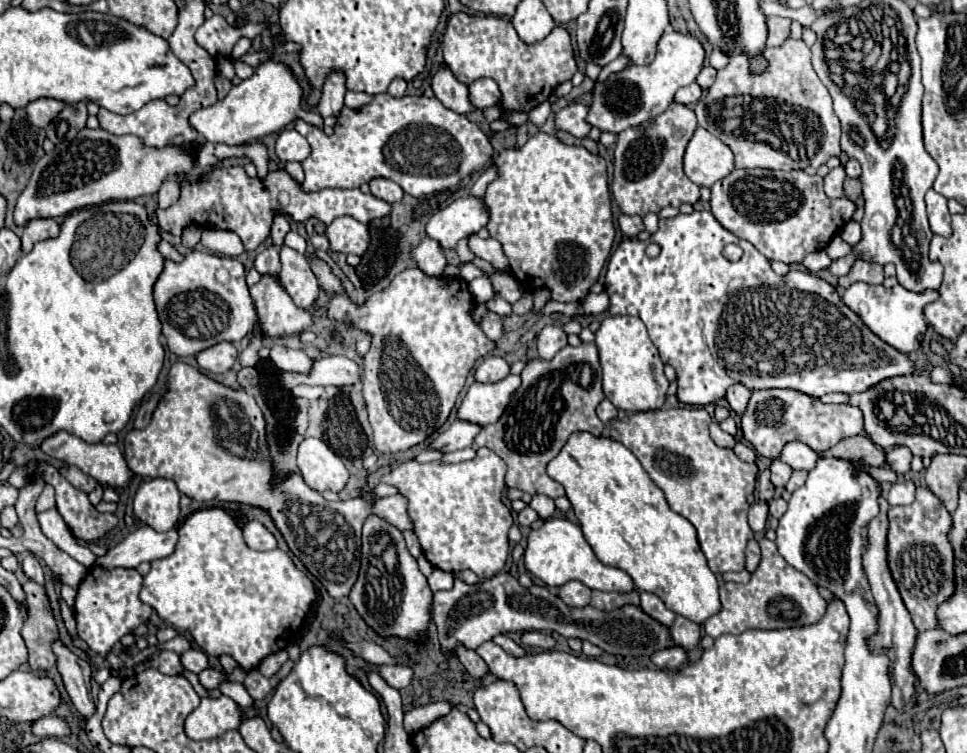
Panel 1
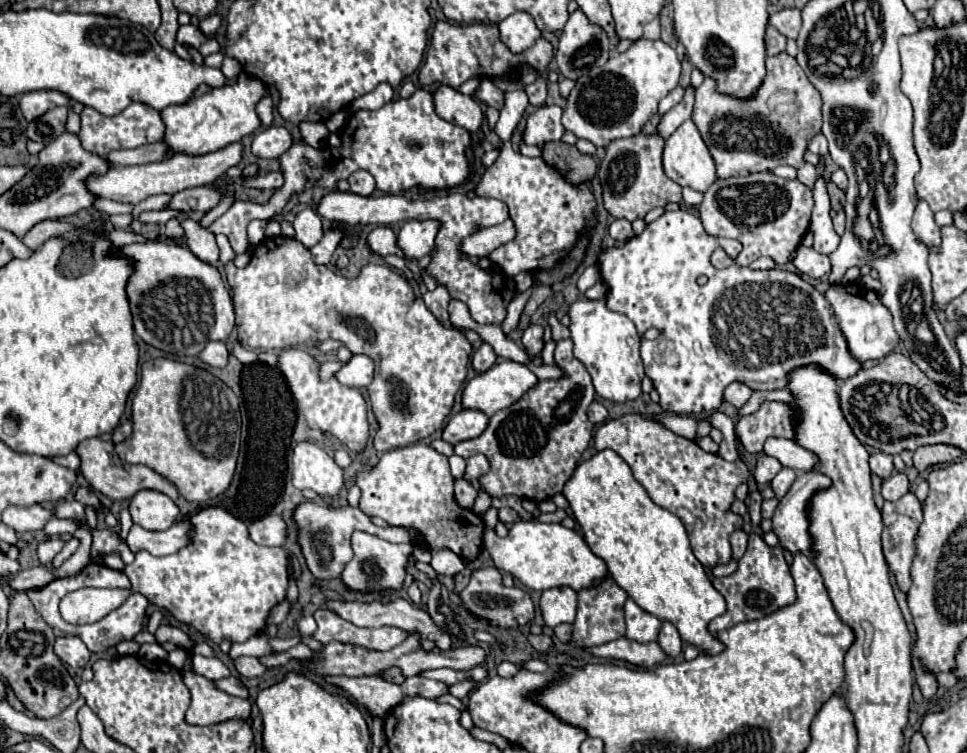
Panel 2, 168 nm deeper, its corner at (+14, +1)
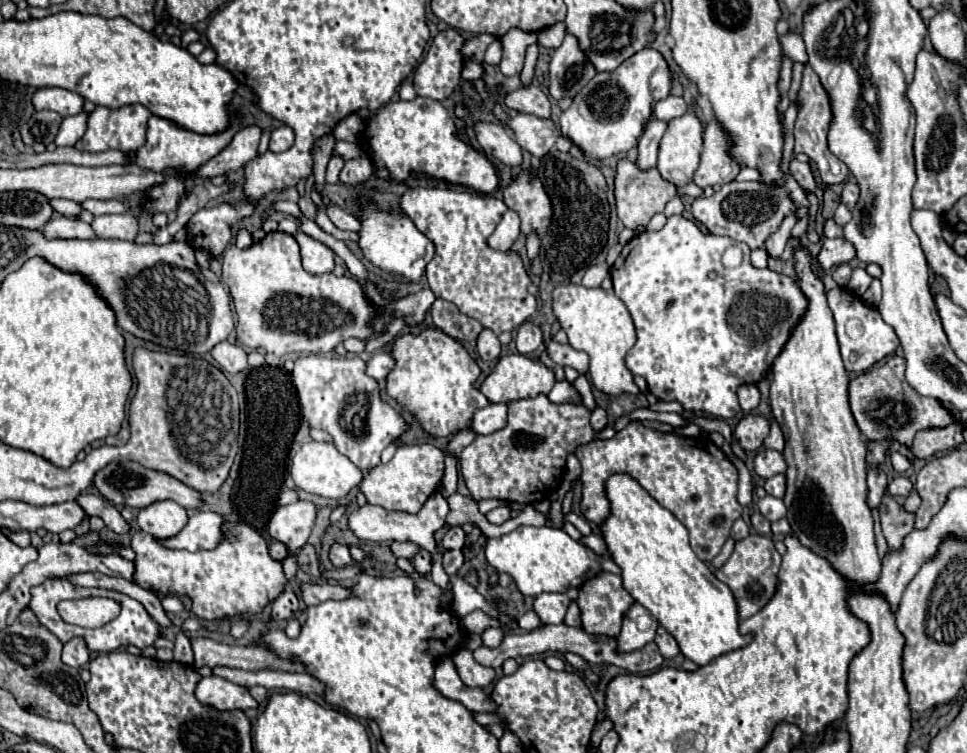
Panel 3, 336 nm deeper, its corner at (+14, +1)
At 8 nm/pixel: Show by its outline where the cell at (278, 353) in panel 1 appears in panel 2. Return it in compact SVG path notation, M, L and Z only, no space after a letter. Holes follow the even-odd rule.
M285 349L277 357L279 357L279 369L287 379L297 405L303 409L307 423L315 429L333 433L351 451L363 451L363 447L369 441L369 423L367 423L367 403L361 391L345 387L333 377L327 383L321 383L319 363L313 359L313 355L309 355L303 349Z

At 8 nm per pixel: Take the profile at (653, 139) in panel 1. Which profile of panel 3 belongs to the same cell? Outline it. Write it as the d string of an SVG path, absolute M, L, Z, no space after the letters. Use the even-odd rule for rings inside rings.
M625 159L617 165L617 179L615 179L615 197L617 197L617 213L625 227L637 229L647 227L653 215L663 213L665 205L675 197L675 185L665 181L657 169L641 171L637 163L629 163Z

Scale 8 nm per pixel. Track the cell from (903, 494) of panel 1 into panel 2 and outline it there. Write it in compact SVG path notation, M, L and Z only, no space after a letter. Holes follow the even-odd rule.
M895 471L889 479L885 479L881 487L881 495L885 501L897 501L907 491L909 491L909 479L905 473L899 473L899 471Z

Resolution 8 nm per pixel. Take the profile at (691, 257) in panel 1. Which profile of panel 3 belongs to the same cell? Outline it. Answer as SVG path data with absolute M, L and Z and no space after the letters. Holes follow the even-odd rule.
M683 215L669 217L661 231L645 231L633 237L611 267L611 279L615 295L629 309L637 329L637 343L625 357L627 369L633 375L641 375L659 401L679 401L687 411L721 419L729 419L739 411L739 385L759 383L765 377L765 371L773 365L791 329L807 309L807 299L795 279L771 269L753 267L745 243L733 241L731 237L705 235ZM735 245L743 251L743 265L727 269L721 263L721 255L727 247Z

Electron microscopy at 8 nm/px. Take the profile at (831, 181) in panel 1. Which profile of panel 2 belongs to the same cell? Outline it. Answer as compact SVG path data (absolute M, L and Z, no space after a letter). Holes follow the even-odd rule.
M817 177L813 185L813 201L815 201L815 209L809 227L809 231L813 233L813 249L821 255L831 255L839 245L839 235L833 231L831 225L831 217L829 217L831 201L823 177Z

